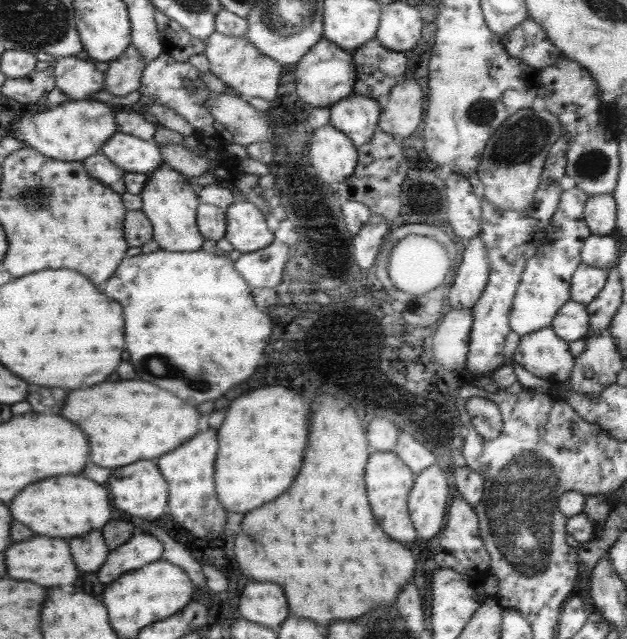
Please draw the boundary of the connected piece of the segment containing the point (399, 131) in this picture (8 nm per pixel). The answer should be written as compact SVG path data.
M408 74L405 80L391 88L383 101L377 126L399 139L410 136L424 120L426 104L423 88Z

